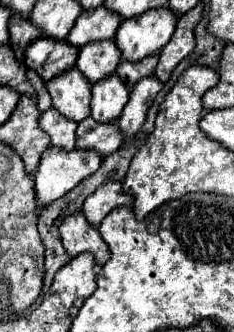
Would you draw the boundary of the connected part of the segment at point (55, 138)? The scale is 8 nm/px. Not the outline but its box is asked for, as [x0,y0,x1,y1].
[40,108,78,150]

